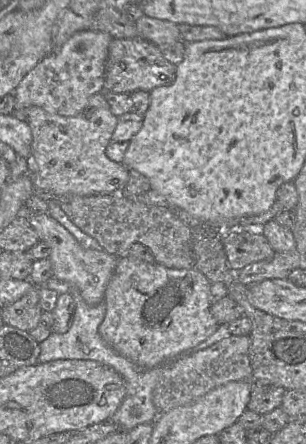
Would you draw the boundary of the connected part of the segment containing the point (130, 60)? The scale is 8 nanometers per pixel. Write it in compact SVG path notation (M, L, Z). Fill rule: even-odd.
M140 38L113 39L110 42L104 91L125 94L136 91L151 92L157 87L169 85L175 76L176 66L162 55L158 46Z

